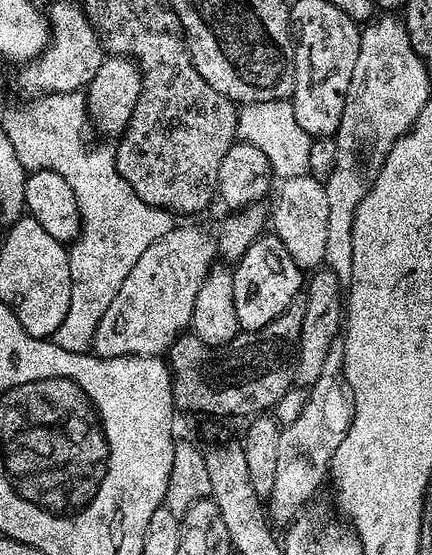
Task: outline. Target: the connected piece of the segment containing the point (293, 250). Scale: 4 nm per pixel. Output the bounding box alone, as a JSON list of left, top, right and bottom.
[270,176,330,270]

